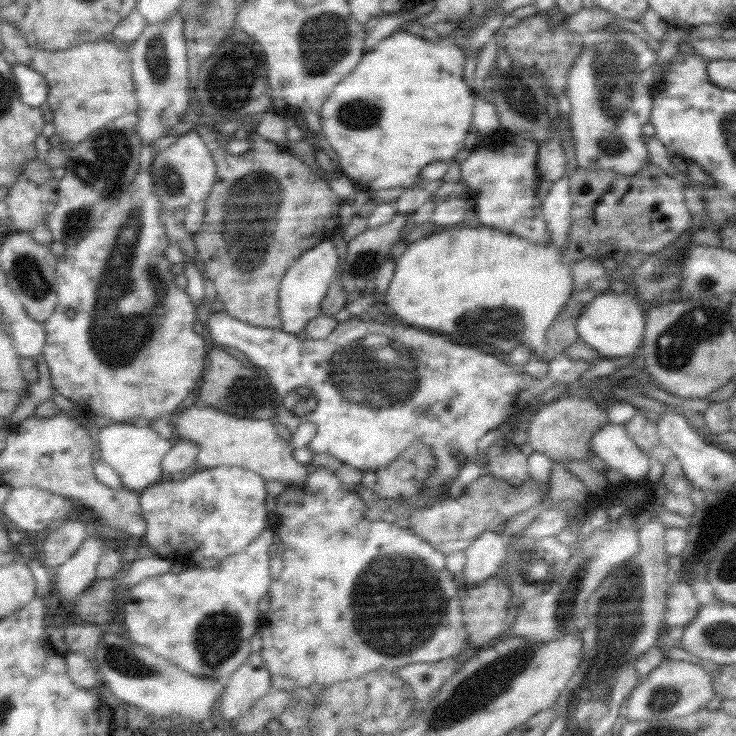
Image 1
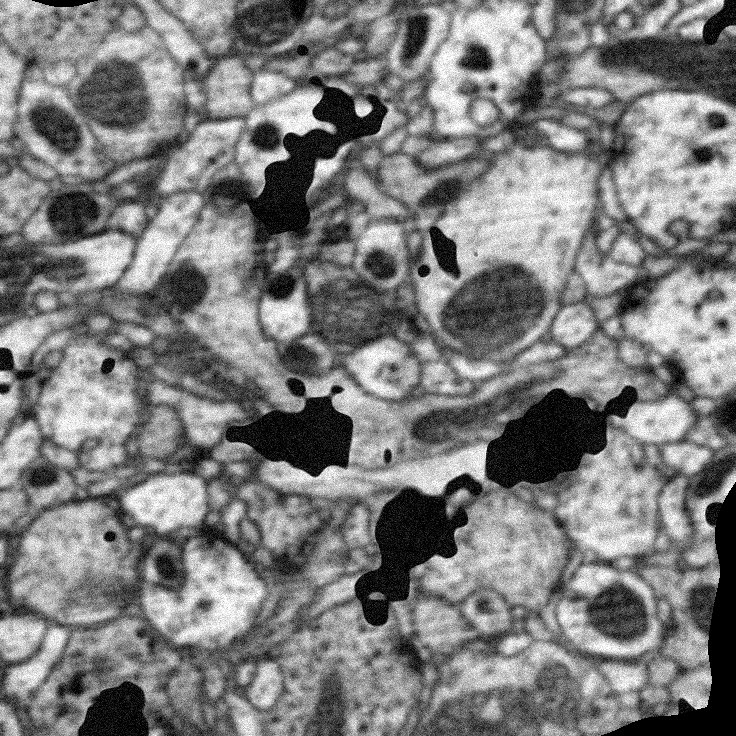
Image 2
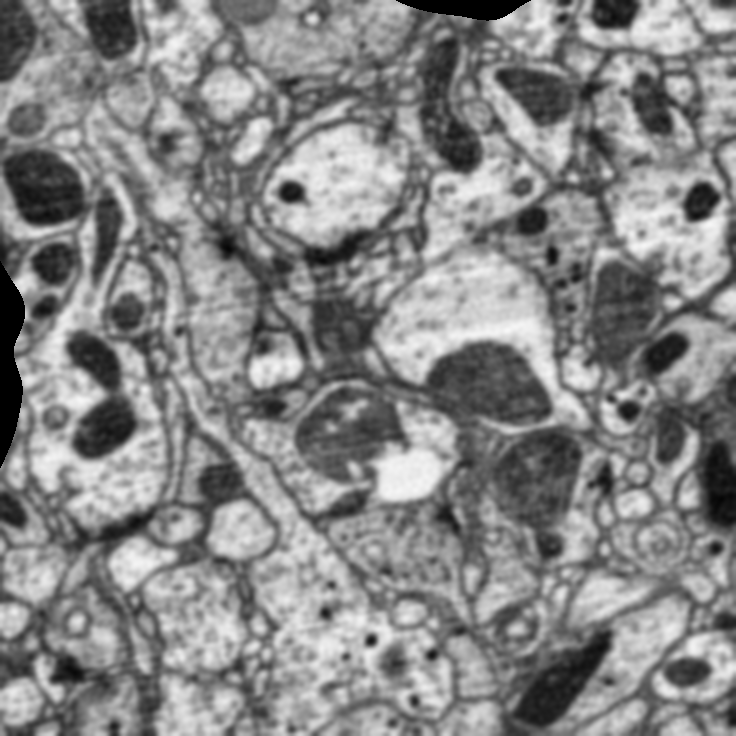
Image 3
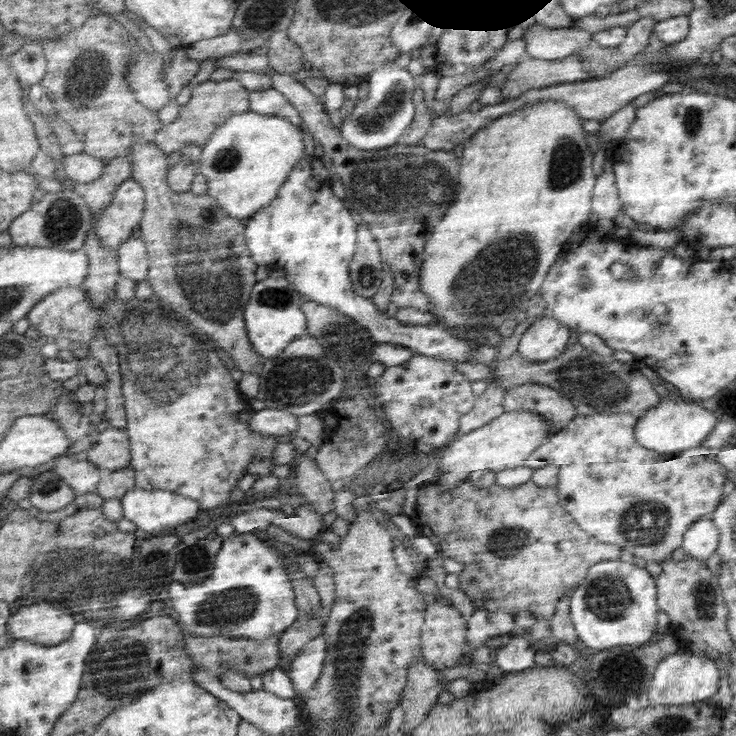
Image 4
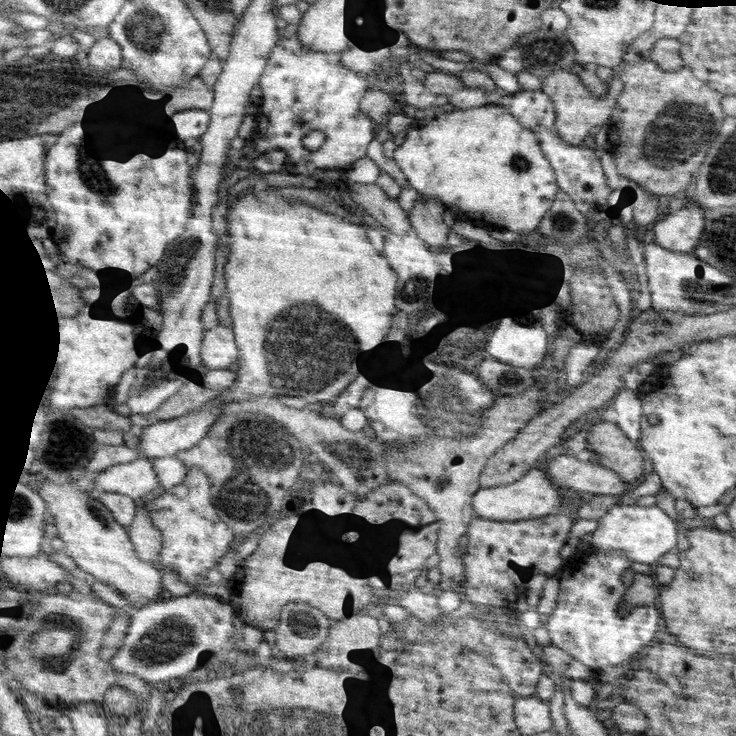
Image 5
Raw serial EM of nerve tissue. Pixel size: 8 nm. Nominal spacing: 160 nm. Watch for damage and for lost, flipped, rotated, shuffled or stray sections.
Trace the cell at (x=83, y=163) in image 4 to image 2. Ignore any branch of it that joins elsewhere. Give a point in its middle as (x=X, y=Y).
(x=55, y=132)

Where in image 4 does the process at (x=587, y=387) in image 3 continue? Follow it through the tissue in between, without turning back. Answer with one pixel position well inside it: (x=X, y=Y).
(x=547, y=340)

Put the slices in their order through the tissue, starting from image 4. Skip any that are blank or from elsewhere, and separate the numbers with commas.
4, 2, 5, 3, 1

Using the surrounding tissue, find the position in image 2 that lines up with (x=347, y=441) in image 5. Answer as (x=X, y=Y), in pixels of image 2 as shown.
(x=450, y=416)

